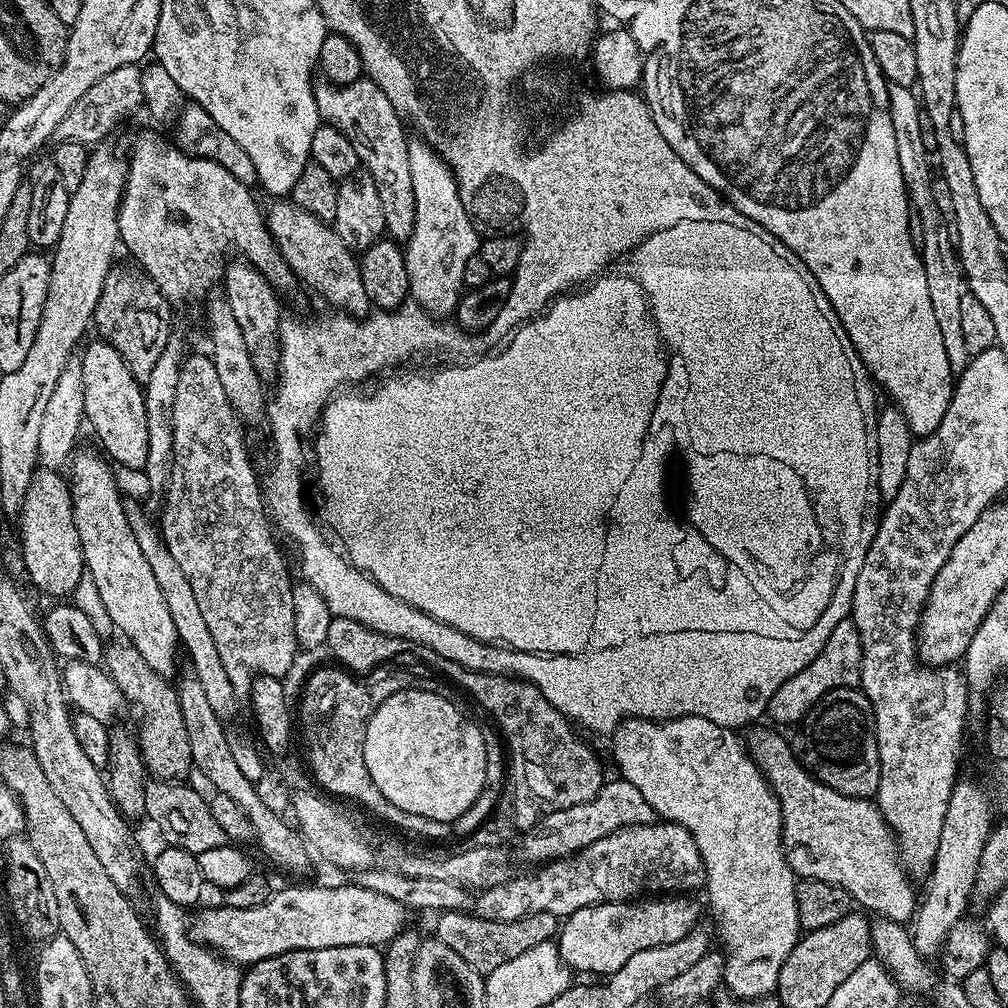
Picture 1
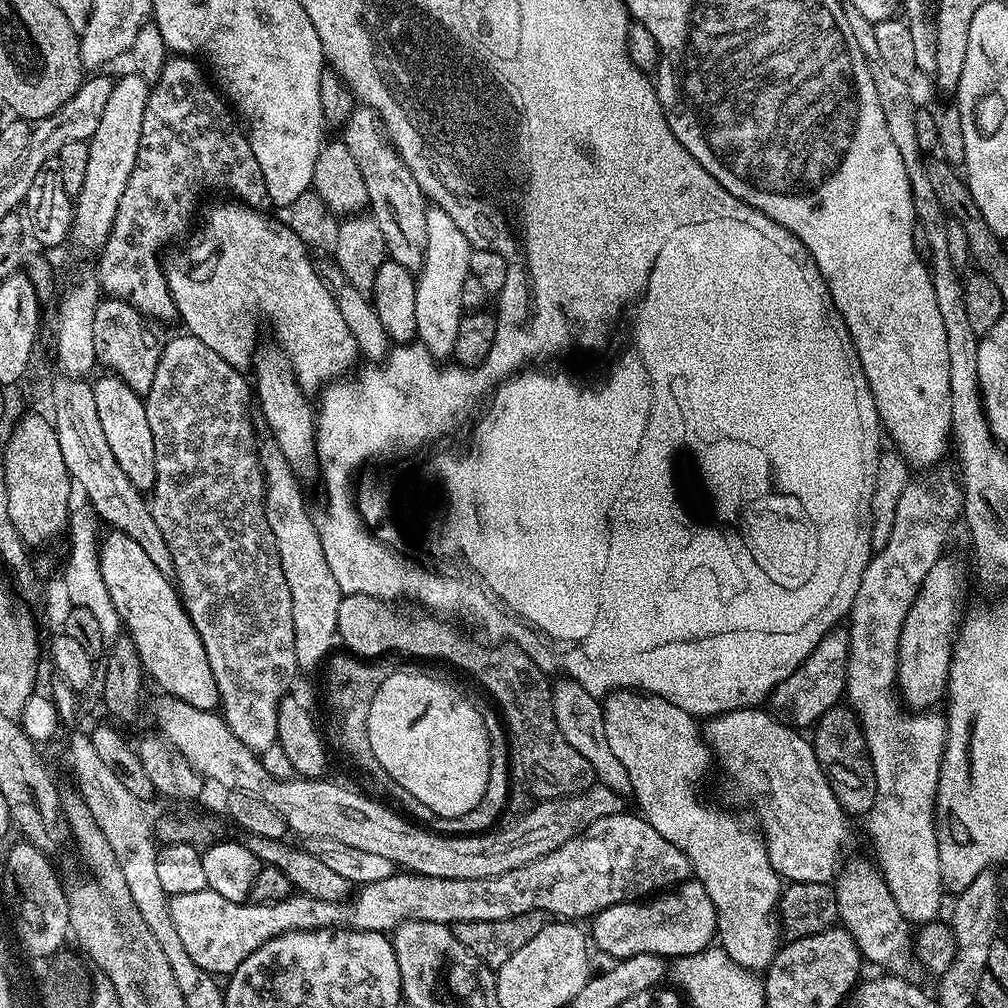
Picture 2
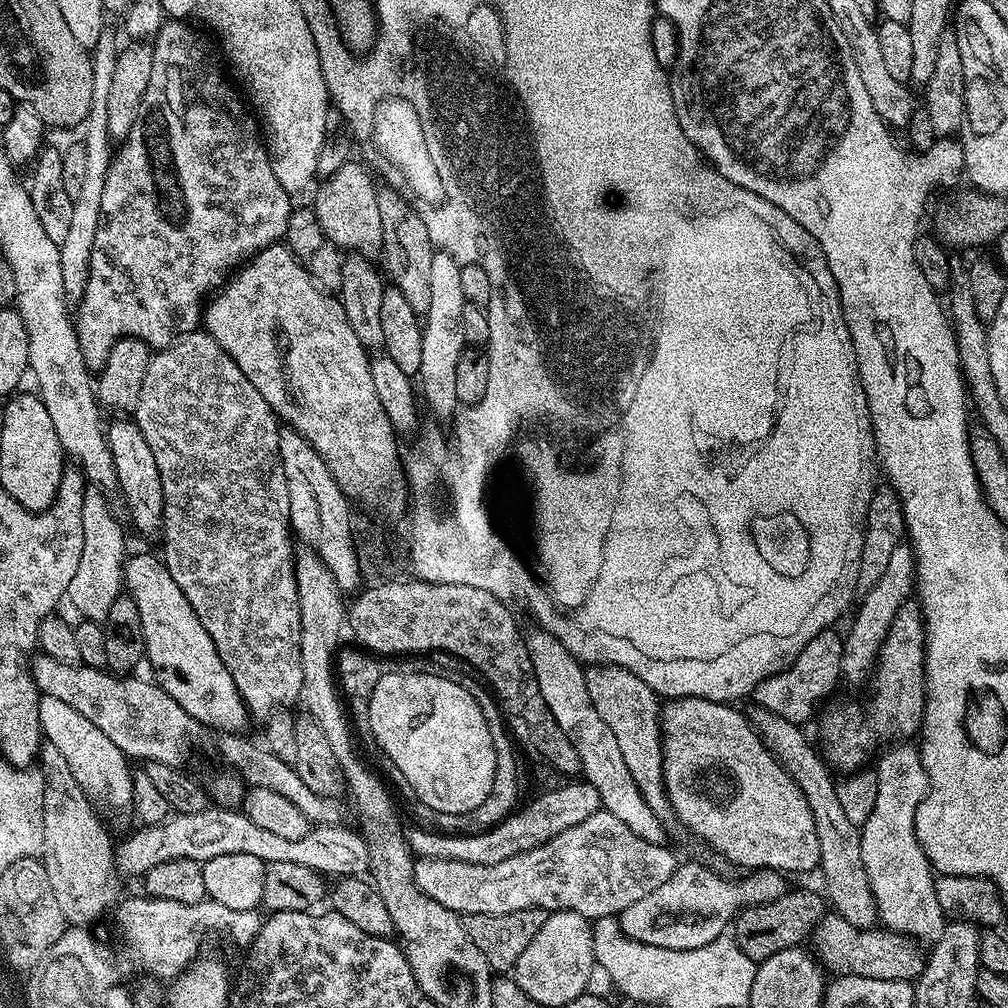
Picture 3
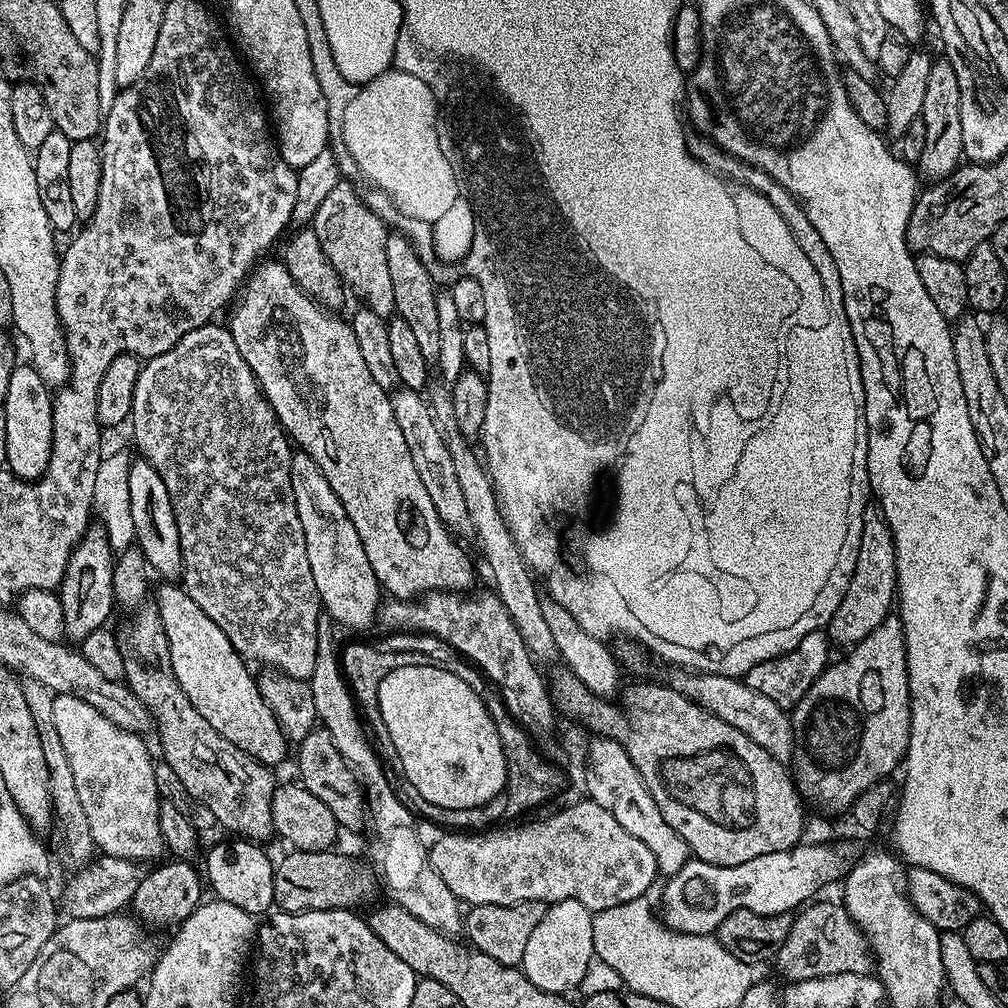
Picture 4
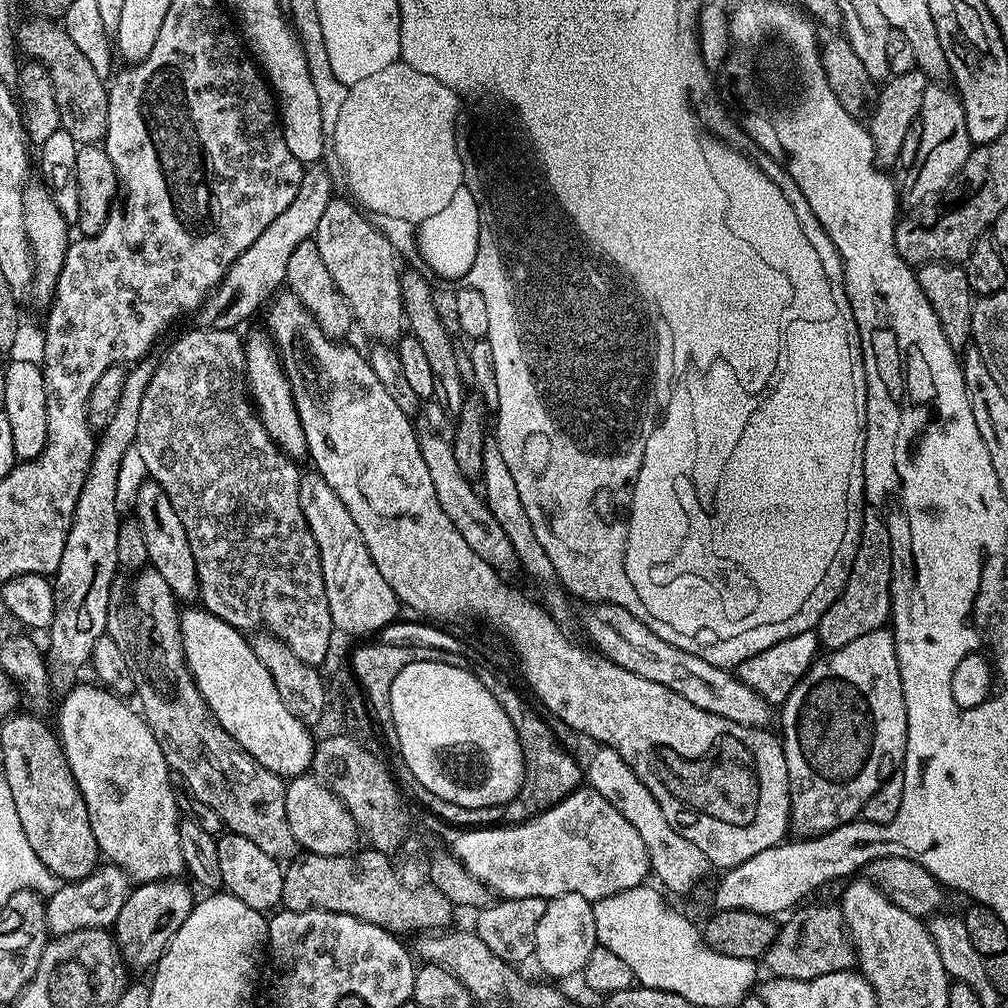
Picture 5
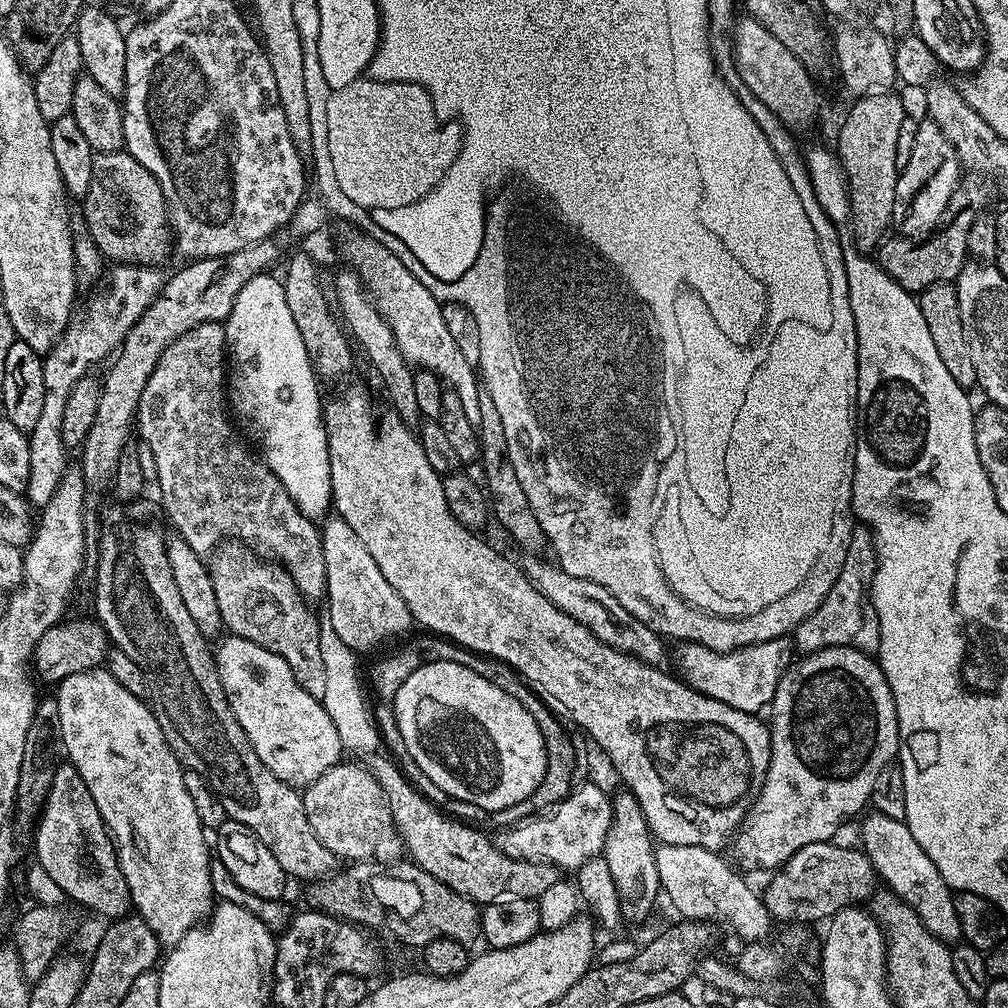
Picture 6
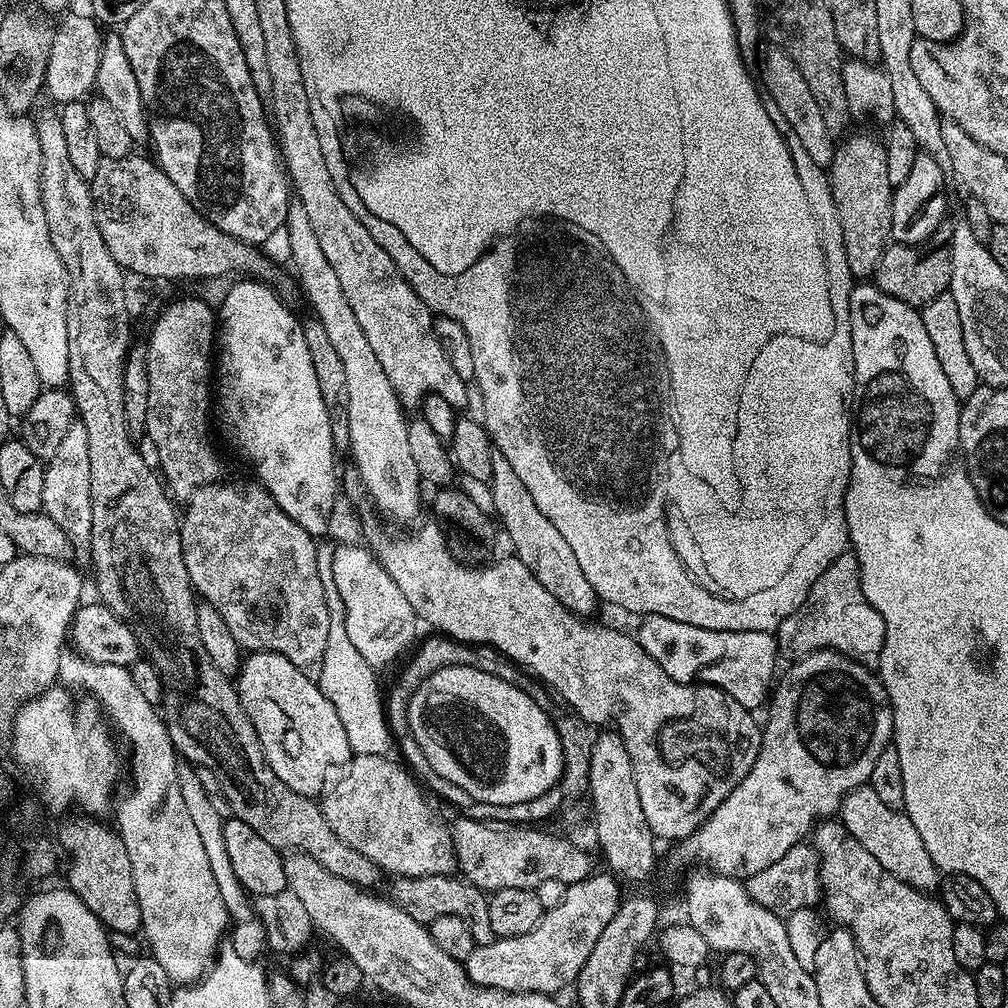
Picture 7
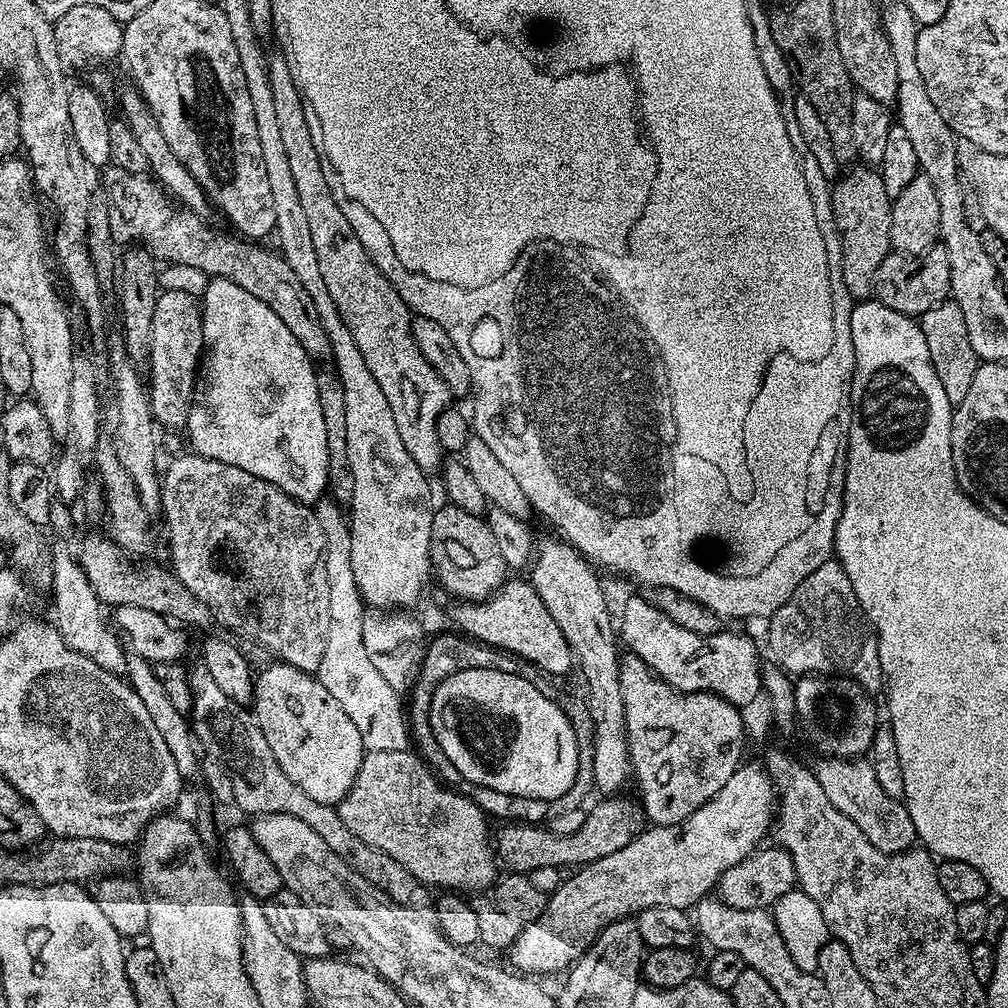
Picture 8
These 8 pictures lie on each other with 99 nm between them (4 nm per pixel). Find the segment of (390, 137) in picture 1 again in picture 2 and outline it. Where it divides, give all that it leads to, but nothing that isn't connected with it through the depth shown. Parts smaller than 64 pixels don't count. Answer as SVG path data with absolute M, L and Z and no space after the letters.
M353 107L343 126L342 139L362 173L362 182L366 182L367 207L374 222L378 222L378 230L382 230L382 238L386 238L388 259L398 262L398 266L419 270L426 258L426 214L430 207L429 201L424 201L425 189L392 147L373 108Z

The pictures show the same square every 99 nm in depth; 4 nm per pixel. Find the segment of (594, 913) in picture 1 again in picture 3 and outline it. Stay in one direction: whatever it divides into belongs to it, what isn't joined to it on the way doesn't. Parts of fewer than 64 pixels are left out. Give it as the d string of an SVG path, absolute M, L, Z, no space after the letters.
M681 863L669 880L662 882L662 886L658 886L658 890L646 894L646 898L638 898L634 906L626 906L626 910L618 917L621 929L630 939L640 943L650 943L651 946L669 947L670 950L694 950L695 947L706 946L707 943L714 942L718 937L725 935L724 927L727 924L729 927L733 923L742 903L748 906L765 904L783 896L786 891L785 877L775 868L762 868L745 876L748 877L744 880L744 892L742 892L738 885L731 884L726 877L719 876L714 869L707 868L704 864Z

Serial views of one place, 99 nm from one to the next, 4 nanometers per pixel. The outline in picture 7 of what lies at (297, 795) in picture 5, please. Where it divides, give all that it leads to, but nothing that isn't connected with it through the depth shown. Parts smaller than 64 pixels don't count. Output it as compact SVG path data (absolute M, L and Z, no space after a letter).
M353 755L350 763L343 769L344 777L336 785L333 783L322 796L324 817L326 822L330 822L330 830L334 830L334 834L338 834L338 838L346 842L346 846L370 858L372 864L379 866L381 873L393 872L393 877L396 878L453 875L458 865L452 851L449 825L444 825L436 817L431 802L424 797L425 789L418 783L417 777L403 763L395 764L390 759L387 755Z

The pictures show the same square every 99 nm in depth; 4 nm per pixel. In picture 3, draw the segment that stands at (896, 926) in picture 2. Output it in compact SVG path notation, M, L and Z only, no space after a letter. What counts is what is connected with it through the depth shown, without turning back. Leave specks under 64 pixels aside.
M755 707L754 712L750 714L750 719L752 721L752 725L756 728L756 733L762 738L762 742L769 748L772 752L772 755L776 757L777 762L780 763L784 769L790 774L790 778L793 782L796 783L802 790L804 797L806 798L806 802L810 806L810 812L814 814L814 830L818 830L818 850L820 851L820 867L818 869L819 875L824 875L824 888L823 891L826 893L826 900L829 905L832 904L834 907L835 915L842 916L846 918L848 922L853 924L854 926L858 926L859 928L875 928L878 924L878 917L876 915L876 903L874 902L874 894L870 890L870 882L866 878L866 870L862 866L862 846L860 845L860 828L854 822L850 822L850 817L842 811L842 802L838 802L838 790L836 789L836 780L834 779L834 772L831 767L826 763L823 755L814 747L812 749L812 744L808 741L808 736L804 733L805 729L801 727L799 724L795 724L794 722L790 722L786 718L780 718L778 714L774 714L773 712L767 711L765 708Z

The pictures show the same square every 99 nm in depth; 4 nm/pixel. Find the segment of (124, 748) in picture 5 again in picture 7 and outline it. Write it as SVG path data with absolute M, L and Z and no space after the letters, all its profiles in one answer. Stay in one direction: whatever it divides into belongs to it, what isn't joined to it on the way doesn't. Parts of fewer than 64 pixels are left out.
M66 650L61 653L59 658L59 674L57 679L65 687L73 689L80 688L94 695L98 700L96 702L101 706L105 717L107 719L109 717L114 723L116 723L117 730L120 731L126 739L128 739L128 744L132 747L133 792L126 793L121 800L119 797L118 803L114 808L117 824L115 824L115 827L118 829L122 842L126 846L126 854L130 854L130 870L132 871L132 877L134 878L134 894L138 898L140 909L142 910L142 922L140 923L140 927L142 929L142 936L145 936L145 938L148 939L148 944L152 947L152 952L150 952L151 959L159 962L162 966L162 970L166 970L168 979L172 981L173 985L191 986L195 984L197 980L203 980L208 969L212 967L218 955L218 949L222 944L220 939L225 939L226 933L230 928L230 923L226 905L222 902L221 891L218 890L218 885L214 882L213 871L210 870L209 859L206 858L205 847L202 846L201 836L198 835L197 828L194 827L193 819L190 818L189 811L186 810L185 799L182 798L182 793L179 790L178 774L176 773L178 753L176 751L176 747L172 744L172 739L168 733L168 727L164 724L161 713L157 710L157 707L152 705L150 702L147 702L146 698L143 697L141 692L139 692L138 686L134 683L132 671L129 667L108 663L94 663L86 657L74 653L73 651Z

